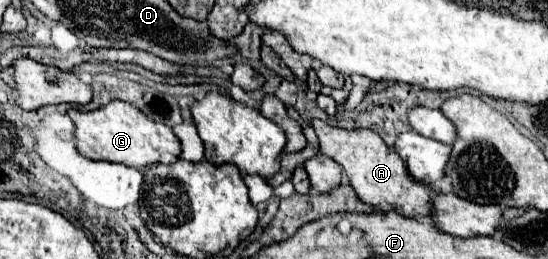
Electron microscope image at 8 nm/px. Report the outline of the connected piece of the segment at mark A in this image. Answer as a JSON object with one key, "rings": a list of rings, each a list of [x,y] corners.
{"rings":[[[312,119],[312,127],[320,139],[320,153],[342,165],[360,201],[374,207],[376,211],[396,211],[404,217],[430,215],[430,201],[434,197],[432,189],[414,181],[408,175],[404,161],[390,147],[386,147],[376,133],[370,129],[346,131],[332,127],[320,119]]]}

